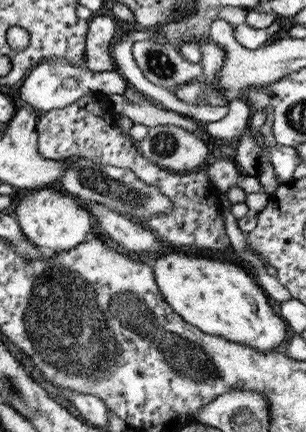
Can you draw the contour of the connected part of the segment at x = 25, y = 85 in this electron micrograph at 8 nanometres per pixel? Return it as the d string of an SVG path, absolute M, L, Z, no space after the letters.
M55 59L55 61L45 61L35 65L29 70L29 74L25 76L19 91L17 91L17 101L23 101L27 107L31 107L31 112L40 116L45 112L66 108L87 93L107 96L123 95L126 87L126 82L116 69L93 72L89 71L87 67L73 67L65 61Z

